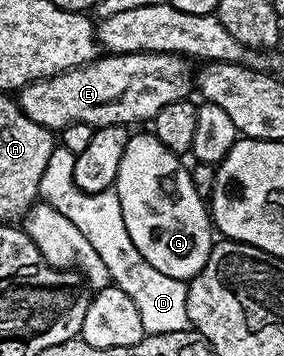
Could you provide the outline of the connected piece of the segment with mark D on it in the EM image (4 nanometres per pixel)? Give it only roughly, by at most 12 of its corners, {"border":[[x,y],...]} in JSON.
{"border":[[53,146],[39,198],[94,245],[149,335],[189,330],[185,280],[130,241],[115,190],[74,185]]}

